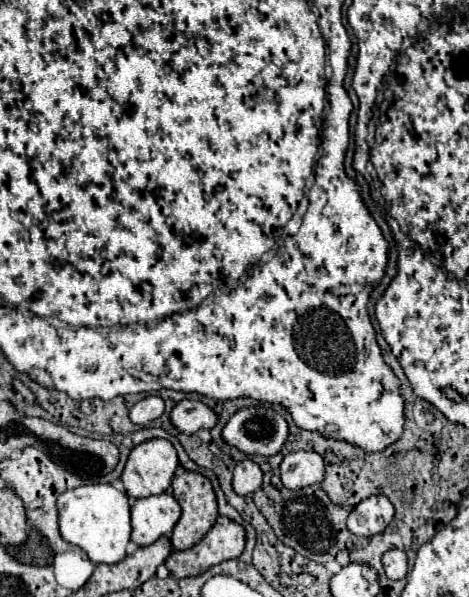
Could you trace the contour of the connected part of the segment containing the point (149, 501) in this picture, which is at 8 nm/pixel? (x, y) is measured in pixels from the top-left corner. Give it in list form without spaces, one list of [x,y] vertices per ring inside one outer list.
[[[168,492],[138,498],[132,506],[132,540],[138,546],[148,546],[160,536],[168,536],[180,514],[178,500]]]

